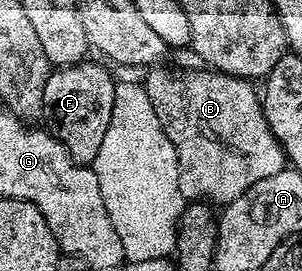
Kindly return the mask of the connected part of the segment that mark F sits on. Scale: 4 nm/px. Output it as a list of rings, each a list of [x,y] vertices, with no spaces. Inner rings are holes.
[[[85,59],[76,65],[53,68],[42,91],[43,124],[52,136],[59,139],[62,147],[70,151],[70,159],[79,165],[91,166],[95,162],[98,147],[102,147],[102,138],[106,135],[106,127],[110,127],[117,82],[112,81],[108,74],[109,66],[104,65],[95,65],[92,59]]]

